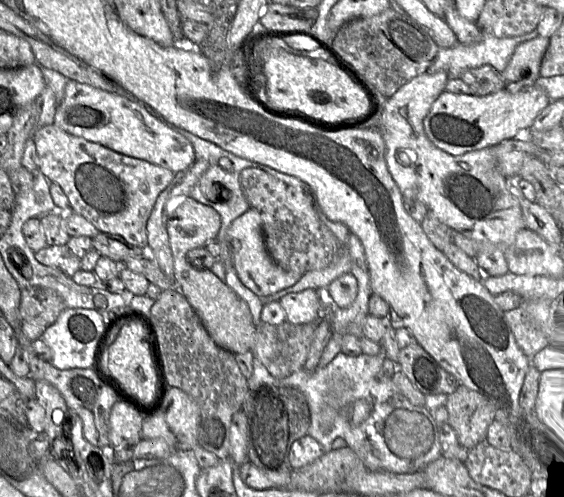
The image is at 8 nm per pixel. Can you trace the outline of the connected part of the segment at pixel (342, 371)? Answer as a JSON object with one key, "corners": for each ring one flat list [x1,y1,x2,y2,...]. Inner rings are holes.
{"corners":[[382,351,381,353,379,353,378,355,375,355,375,356,370,356,370,355,364,355,364,354,360,354,359,356,355,356,355,357,351,357,351,356,348,356,342,352,339,352,334,358,333,360,328,363,325,367,323,368,317,368,315,371,313,372,309,372,309,371,306,371,304,368,302,369,299,369,298,371,292,373,291,375,283,378,283,379,280,379,279,381,278,380,275,380,274,376,270,375,270,372,265,368,265,366,257,359,254,358,254,361,253,361,253,373,251,375,251,377,249,379,247,379,247,382,248,382,248,385,249,385,249,388,250,389,254,389,254,388,257,388,258,386,260,386,261,384,264,384,264,383,278,383,279,385,288,385,288,386,293,386,293,387,296,387,298,388,300,391,302,391,308,398,309,400,309,407,310,407,310,416,311,416,311,423,310,423,310,427,309,427,309,431,308,431,308,436,314,438,321,446,321,448,323,449,324,453,328,453,328,452,331,452,333,450,337,450,338,448,336,449,333,449,333,442,334,440,332,439,331,437,331,431,330,432,327,432,327,431,322,431,321,429,321,426,320,426,320,423,319,423,319,415,321,414,321,400,323,400,323,396,327,393,327,387,329,390,331,389,344,389,345,391,341,391,341,402,343,404,343,407,348,407,349,404,351,404,352,402,354,402,357,398,359,397,363,397,365,399,365,401,368,401,370,404,372,404,372,394,375,396,375,397,387,397,393,393,396,393,396,392,399,392,401,393,402,395,404,395,412,404,414,405,418,405,418,406,426,406,430,412,432,413,433,417,434,417,434,412,435,410,440,406,440,405,445,405,446,403,446,400,447,400,447,395,446,394,434,394,434,395,426,395,424,396,412,383,411,381,408,379,408,377,405,375,405,373,401,370,401,368,399,367,399,363,398,364,398,367,397,367,397,370,396,372,394,373,394,376,391,380,377,380,376,379,376,376,377,374,379,373,379,371,381,370,382,368,382,364,384,363,384,360,387,359,385,354,384,354,384,351]]}

